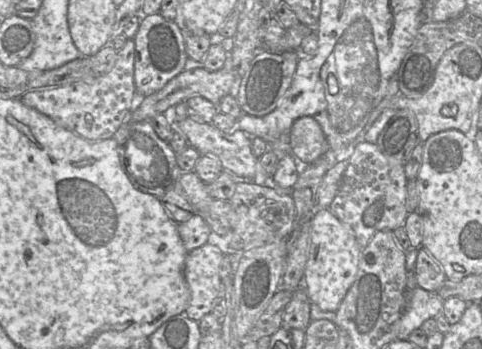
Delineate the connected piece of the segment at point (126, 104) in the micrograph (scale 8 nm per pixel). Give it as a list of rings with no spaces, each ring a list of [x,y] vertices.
[[[127,39],[122,49],[117,51],[117,59],[113,68],[98,78],[93,83],[77,81],[69,85],[47,90],[34,90],[23,94],[19,100],[27,107],[47,116],[57,125],[67,128],[74,133],[89,140],[105,140],[112,138],[119,127],[125,122],[138,100],[134,83],[134,39]]]

